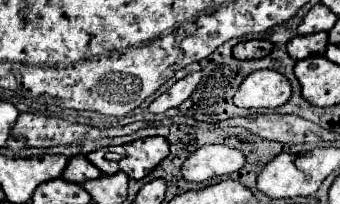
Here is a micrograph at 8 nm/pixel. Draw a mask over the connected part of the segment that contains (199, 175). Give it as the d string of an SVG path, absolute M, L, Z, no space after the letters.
M204 145L194 151L182 165L182 175L186 181L206 181L212 177L222 177L238 171L244 165L244 155L238 149L226 145Z

